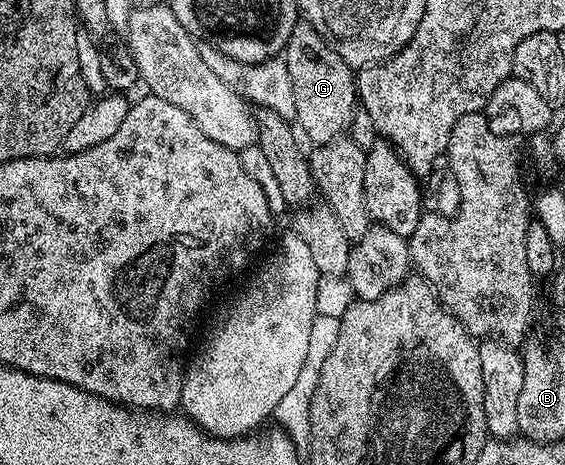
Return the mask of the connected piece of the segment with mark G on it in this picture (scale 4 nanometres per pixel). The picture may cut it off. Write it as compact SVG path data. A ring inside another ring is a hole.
M297 22L284 50L284 60L290 74L295 107L295 122L299 130L316 145L329 143L343 136L350 127L358 105L355 72L309 23Z

